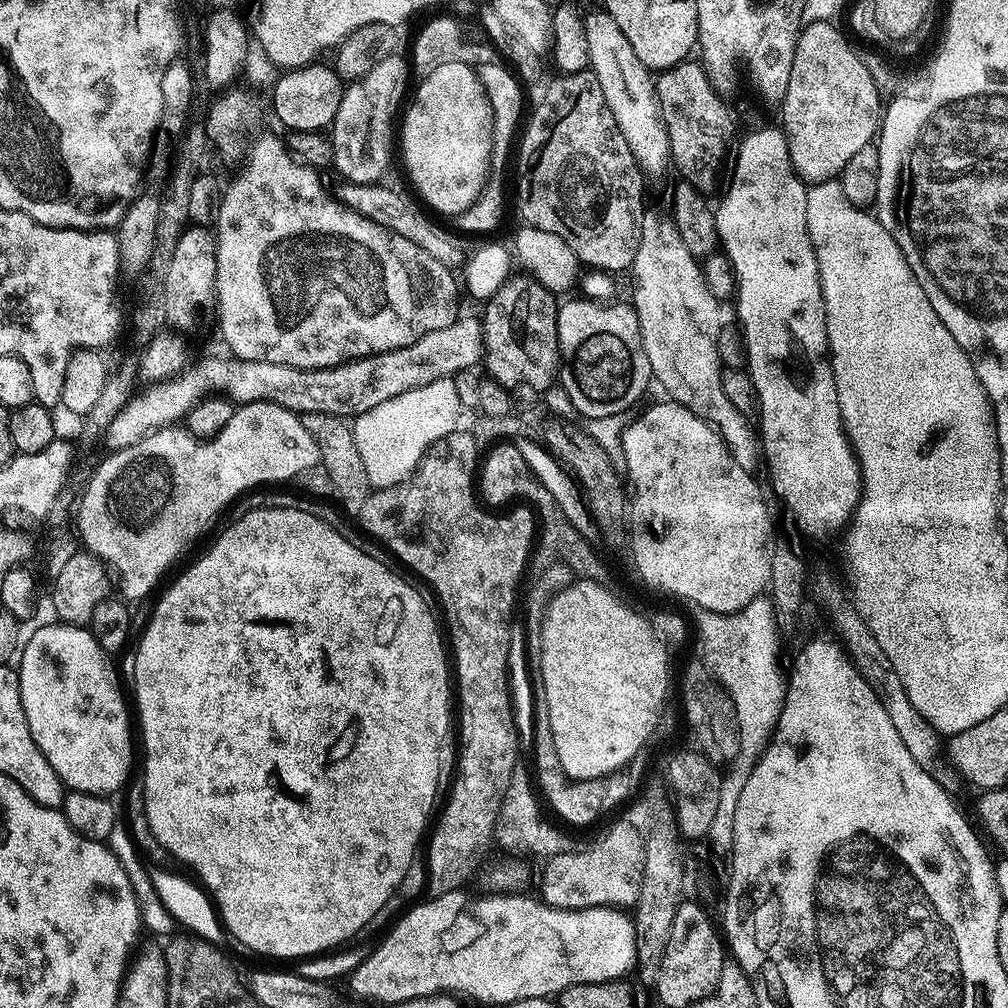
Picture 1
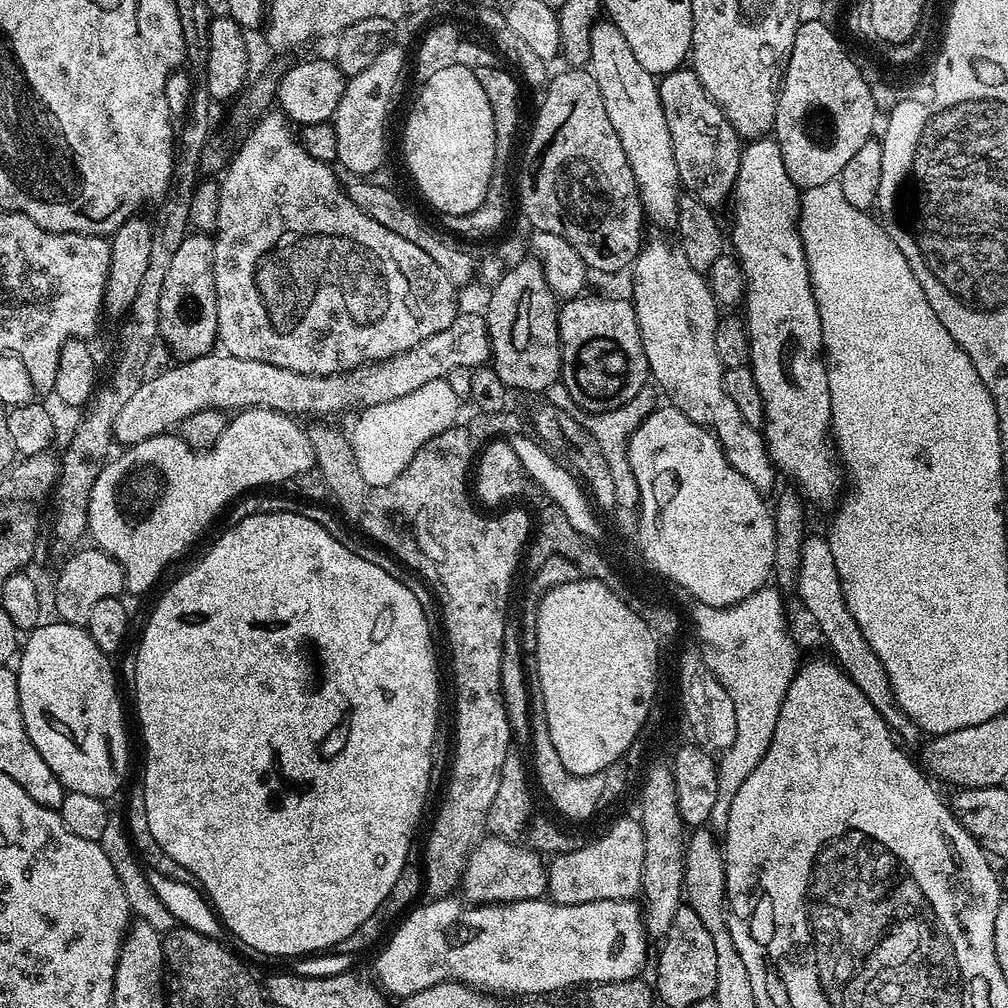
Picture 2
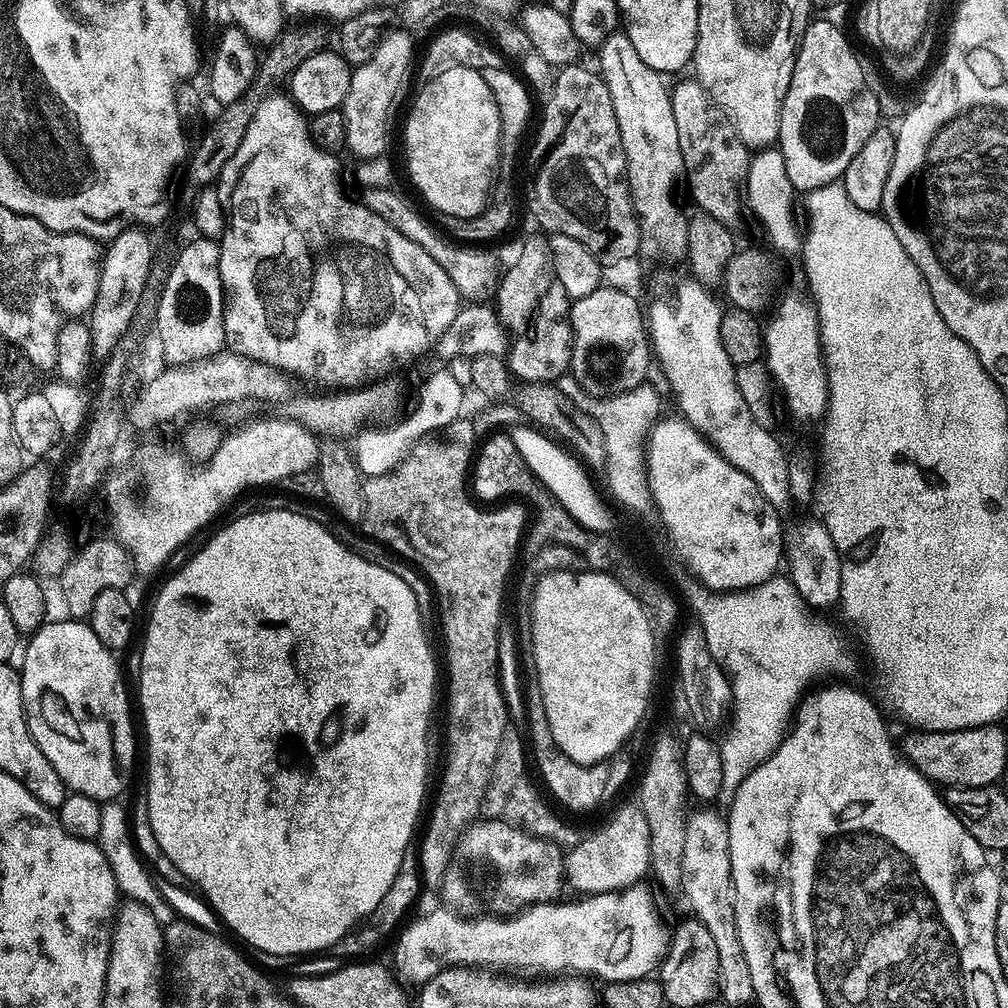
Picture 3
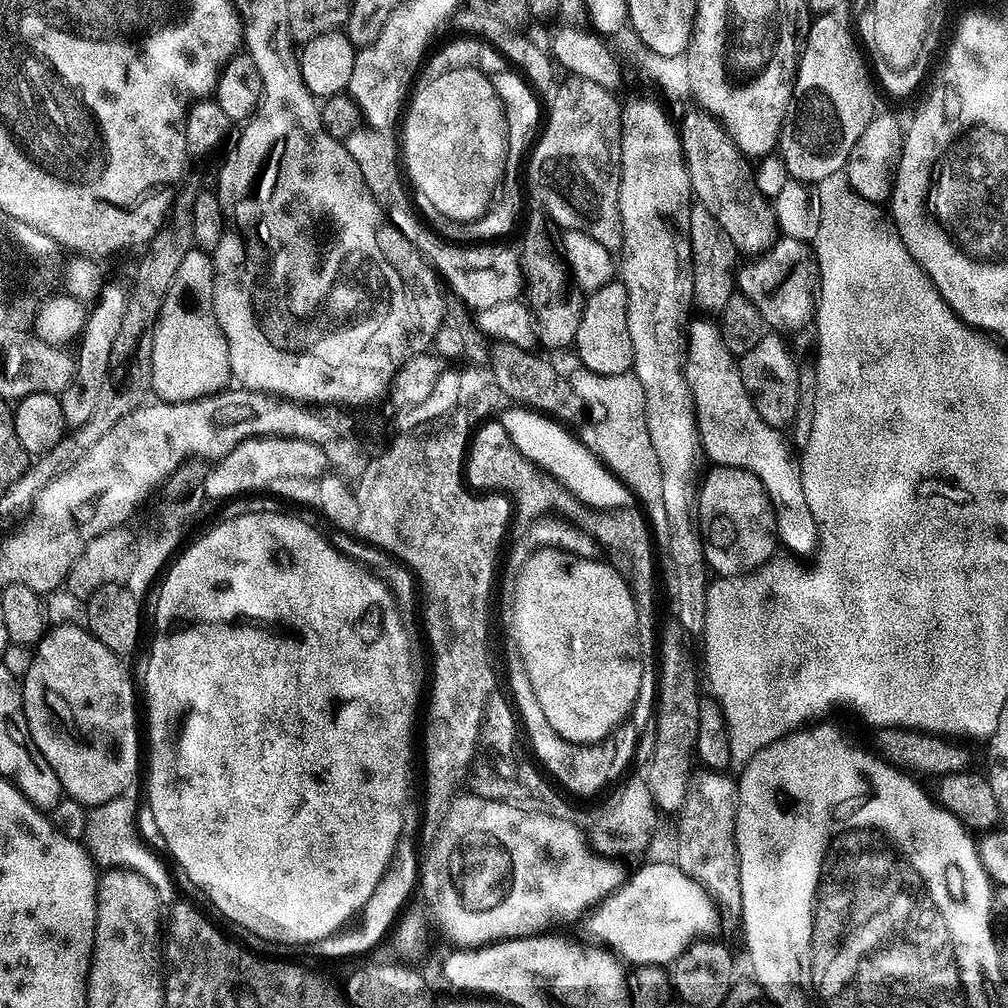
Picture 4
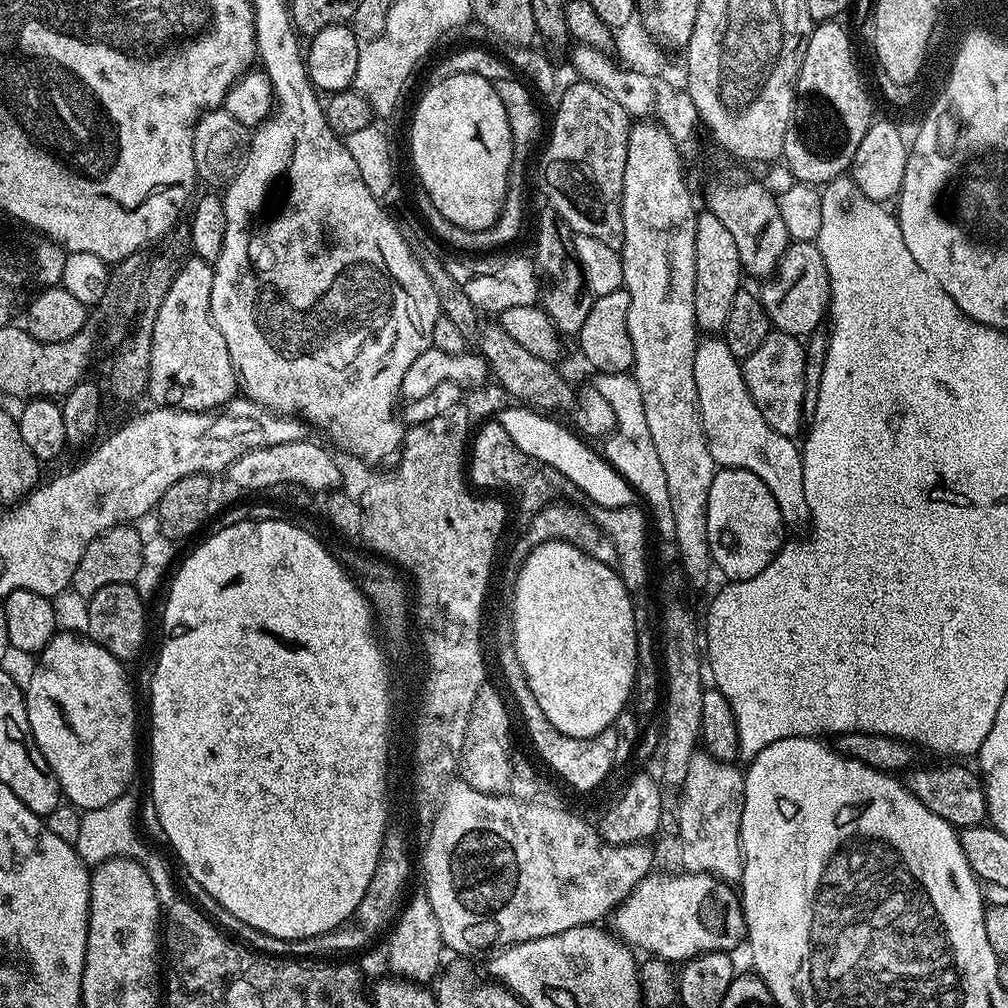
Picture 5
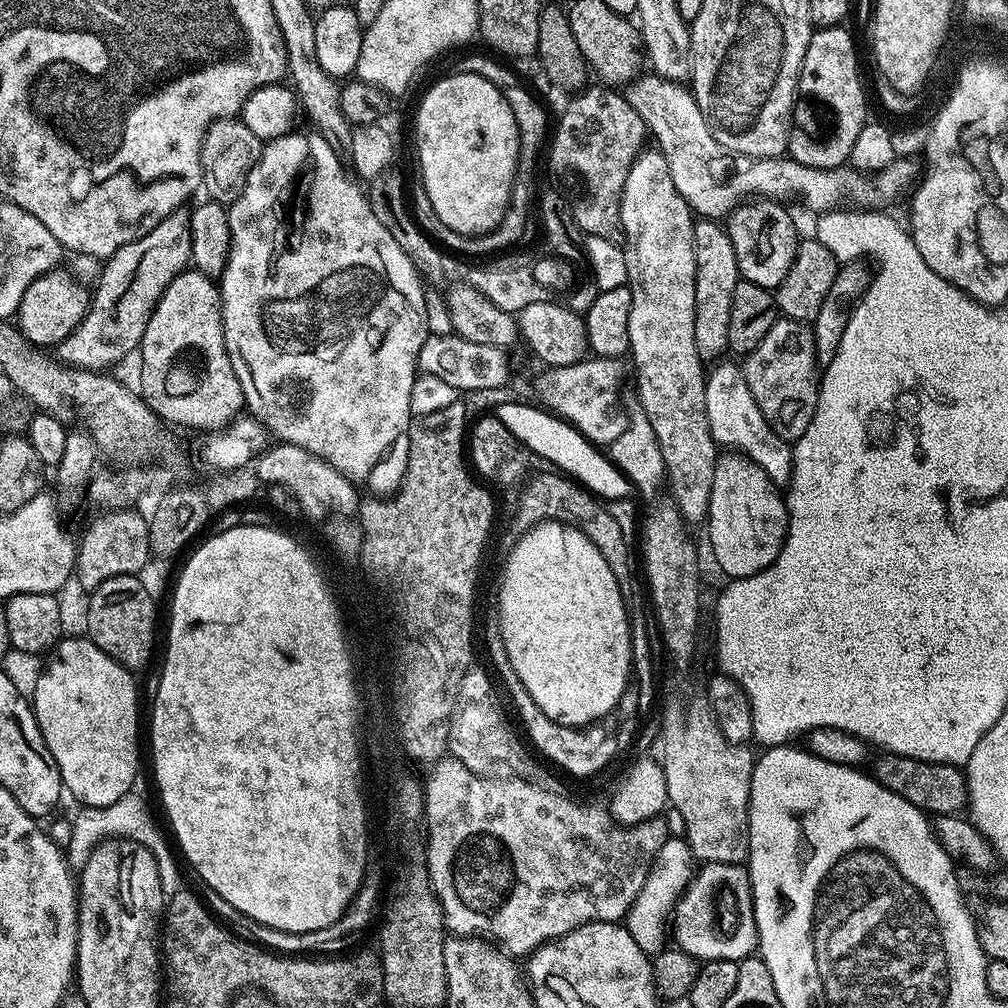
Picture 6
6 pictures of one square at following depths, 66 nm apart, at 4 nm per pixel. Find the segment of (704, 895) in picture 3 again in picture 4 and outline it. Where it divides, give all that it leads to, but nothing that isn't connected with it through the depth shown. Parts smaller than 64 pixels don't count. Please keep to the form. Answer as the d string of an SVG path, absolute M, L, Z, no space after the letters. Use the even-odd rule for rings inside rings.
M706 770L691 781L684 805L678 813L676 857L674 863L708 893L708 899L718 909L721 925L732 928L741 923L740 863L736 857L736 789L737 781L728 774Z

